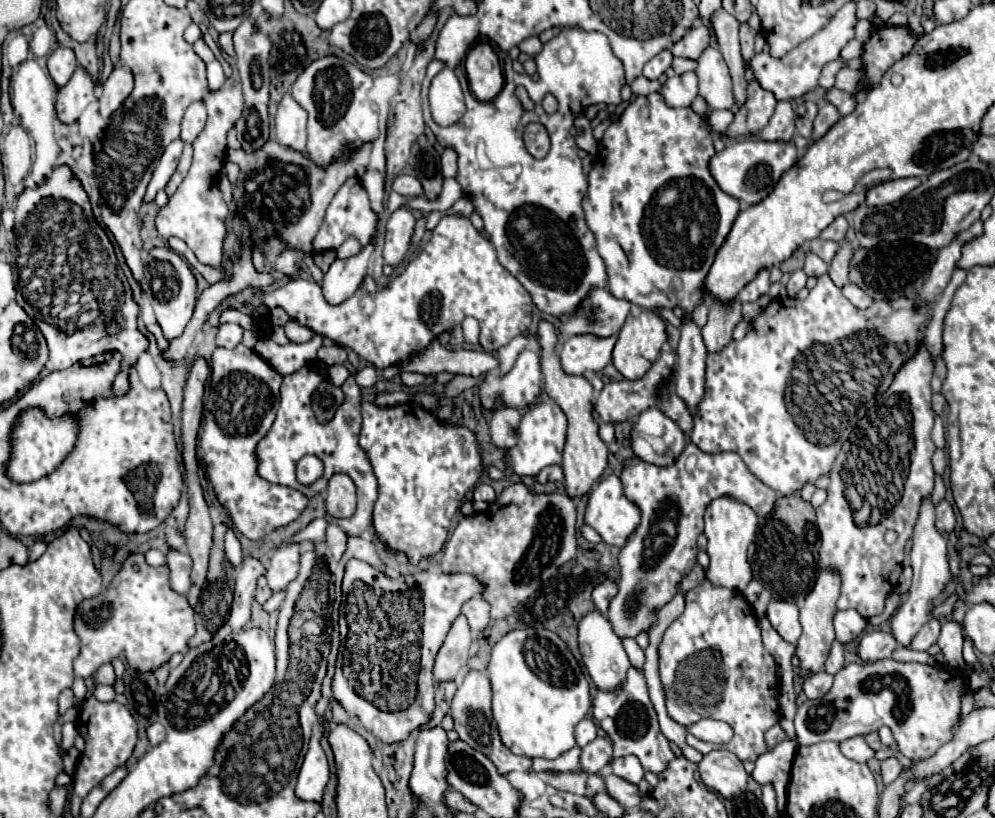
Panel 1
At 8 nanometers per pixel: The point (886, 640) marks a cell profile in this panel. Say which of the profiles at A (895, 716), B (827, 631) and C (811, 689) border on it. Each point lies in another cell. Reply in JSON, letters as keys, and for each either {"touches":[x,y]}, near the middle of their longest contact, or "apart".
{"A":{"touches":[874,661]},"B":"apart","C":"apart"}

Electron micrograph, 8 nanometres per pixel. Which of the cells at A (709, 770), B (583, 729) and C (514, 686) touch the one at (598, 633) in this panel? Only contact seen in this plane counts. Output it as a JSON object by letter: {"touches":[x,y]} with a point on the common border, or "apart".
{"A":"apart","B":"apart","C":{"touches":[585,670]}}

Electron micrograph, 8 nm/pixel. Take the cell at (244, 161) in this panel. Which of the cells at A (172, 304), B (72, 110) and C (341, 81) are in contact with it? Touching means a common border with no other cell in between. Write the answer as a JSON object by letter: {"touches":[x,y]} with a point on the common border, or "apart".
{"A":{"touches":[188,321]},"B":"apart","C":{"touches":[315,162]}}

